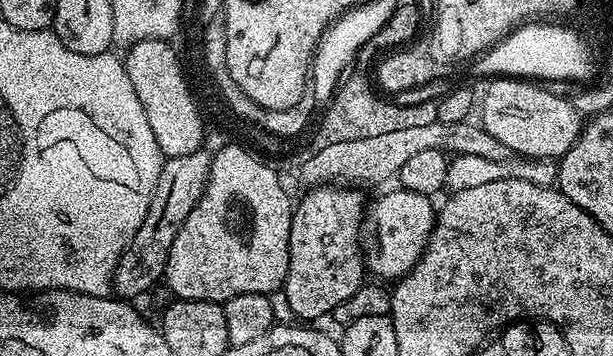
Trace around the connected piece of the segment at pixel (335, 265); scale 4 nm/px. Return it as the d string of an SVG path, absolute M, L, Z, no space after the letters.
M312 186L307 191L301 200L295 201L292 210L288 273L282 293L297 321L316 322L319 316L327 317L338 302L350 298L365 283L366 265L360 250L362 204L360 208L360 200L352 190Z

